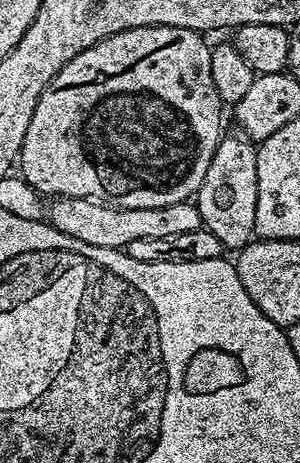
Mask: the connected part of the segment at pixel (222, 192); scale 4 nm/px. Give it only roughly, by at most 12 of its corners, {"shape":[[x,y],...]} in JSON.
{"shape":[[221,138],[194,196],[232,253],[254,239],[256,147]]}

